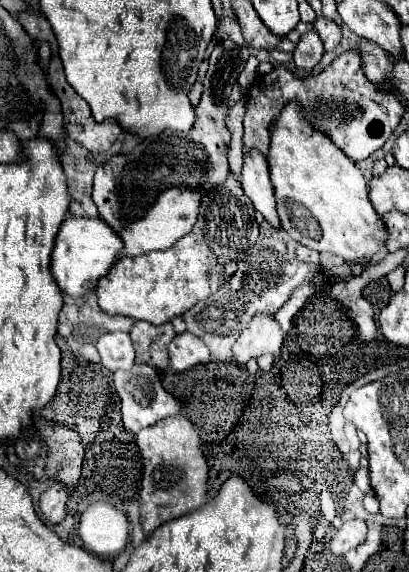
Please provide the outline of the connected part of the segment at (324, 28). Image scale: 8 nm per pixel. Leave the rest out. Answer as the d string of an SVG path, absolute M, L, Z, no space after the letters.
M318 17L314 21L314 31L318 31L318 35L320 35L326 51L332 51L332 49L338 47L342 33L340 33L340 27L334 21L330 21L326 17Z

